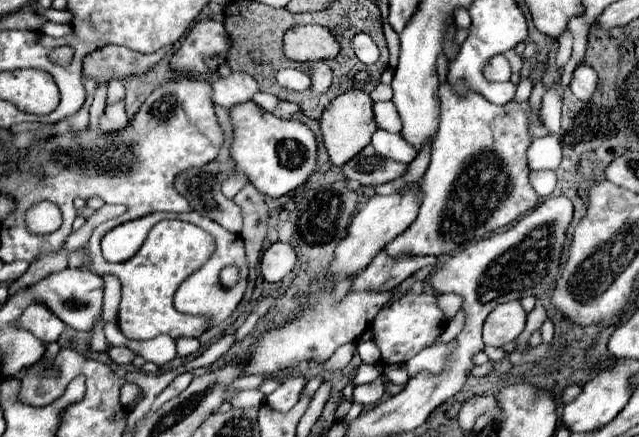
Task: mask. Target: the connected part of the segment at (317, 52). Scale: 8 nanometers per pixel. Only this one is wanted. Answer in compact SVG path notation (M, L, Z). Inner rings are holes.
M286 32L284 34L284 54L296 62L316 62L316 60L332 60L340 52L340 44L336 38L328 38L328 34L312 34L312 32Z

